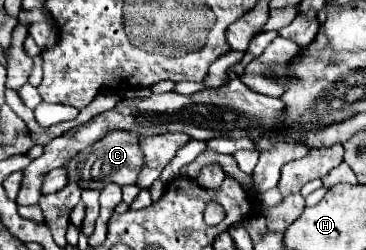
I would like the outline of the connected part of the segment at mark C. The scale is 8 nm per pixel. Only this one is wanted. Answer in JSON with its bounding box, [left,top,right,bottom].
[67,130,143,190]

